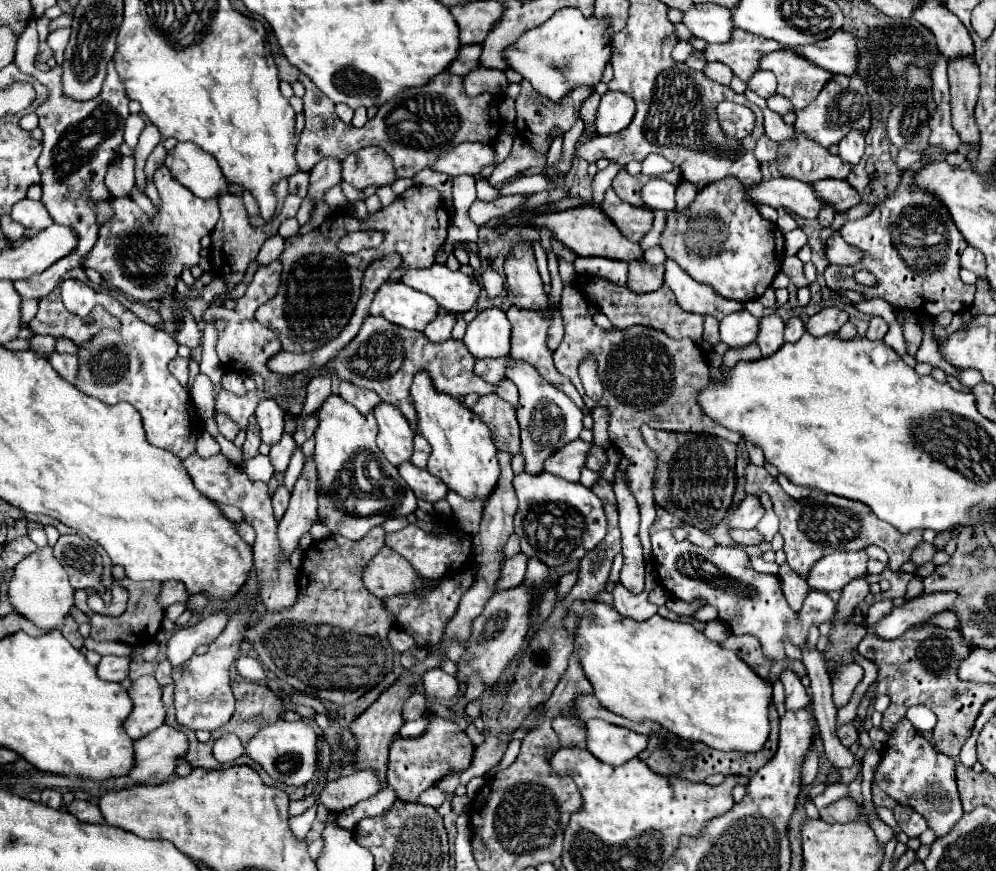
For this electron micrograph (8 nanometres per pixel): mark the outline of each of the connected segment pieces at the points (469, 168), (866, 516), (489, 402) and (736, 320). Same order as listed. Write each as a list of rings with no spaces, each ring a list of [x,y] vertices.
[[[464,142],[454,146],[446,156],[438,158],[434,170],[446,172],[450,176],[460,174],[480,174],[484,168],[496,164],[496,152],[490,144],[482,142]]]
[[[748,464],[746,468],[746,492],[748,494],[758,494],[758,492],[768,492],[774,504],[774,512],[780,518],[780,534],[784,538],[784,552],[788,556],[788,564],[794,566],[794,570],[800,572],[800,576],[808,576],[812,564],[832,552],[856,552],[864,550],[868,546],[880,546],[888,552],[890,562],[888,568],[892,572],[898,572],[904,562],[910,560],[912,550],[922,542],[922,530],[912,530],[910,534],[900,534],[894,526],[888,526],[868,506],[856,500],[824,494],[820,490],[812,490],[808,498],[804,500],[794,500],[790,498],[782,486],[760,466]]]
[[[486,394],[486,396],[480,396],[480,400],[472,406],[472,410],[488,426],[498,450],[518,454],[520,428],[518,428],[516,410],[512,404],[502,400],[498,394]]]
[[[738,310],[720,320],[720,338],[728,346],[744,346],[756,342],[758,336],[758,318],[748,310]]]

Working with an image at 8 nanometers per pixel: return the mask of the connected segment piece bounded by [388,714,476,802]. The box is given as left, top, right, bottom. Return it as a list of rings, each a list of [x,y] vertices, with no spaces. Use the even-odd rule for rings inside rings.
[[[432,714],[428,720],[428,728],[422,736],[416,738],[398,738],[396,744],[390,746],[390,760],[388,760],[388,784],[398,792],[402,802],[416,802],[418,794],[440,778],[444,778],[450,770],[464,770],[472,764],[474,744],[464,730],[456,724],[456,720],[442,718]]]

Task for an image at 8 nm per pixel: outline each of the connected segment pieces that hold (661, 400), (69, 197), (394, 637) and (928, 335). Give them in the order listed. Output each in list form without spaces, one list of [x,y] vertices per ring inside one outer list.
[[[564,288],[560,304],[562,304],[562,320],[564,320],[566,330],[564,330],[564,340],[554,352],[554,366],[558,368],[560,374],[572,380],[572,384],[582,394],[586,406],[594,408],[596,400],[592,400],[584,392],[584,386],[578,376],[578,366],[586,360],[586,356],[594,356],[598,364],[598,376],[604,384],[604,394],[598,400],[598,404],[610,410],[608,432],[610,432],[612,444],[630,460],[626,468],[626,484],[640,508],[640,518],[642,518],[640,542],[644,546],[644,558],[648,560],[652,558],[648,530],[656,518],[656,512],[654,512],[656,504],[652,496],[656,456],[644,444],[640,426],[648,424],[650,428],[660,428],[660,430],[712,434],[734,444],[738,444],[742,436],[738,432],[732,432],[712,422],[700,410],[696,402],[696,394],[710,382],[710,372],[708,372],[708,360],[704,352],[690,338],[674,340],[648,326],[632,326],[626,330],[612,328],[610,332],[596,328],[596,324],[590,318],[586,318],[586,308],[582,308],[584,302],[580,302],[580,292],[576,288]]]
[[[58,28],[48,36],[48,44],[54,50],[54,56],[58,62],[58,66],[48,72],[40,72],[38,68],[34,68],[32,56],[36,56],[36,32],[24,32],[18,38],[18,46],[16,46],[16,66],[22,72],[40,80],[50,90],[48,98],[36,108],[36,114],[40,118],[40,128],[44,130],[42,154],[38,158],[38,168],[42,172],[42,190],[44,190],[42,202],[48,208],[48,212],[56,224],[74,228],[76,236],[78,236],[78,244],[72,254],[66,254],[64,258],[56,260],[48,270],[44,270],[42,274],[36,274],[34,278],[14,282],[14,288],[22,298],[40,300],[40,298],[48,296],[60,284],[62,276],[68,270],[82,268],[84,256],[92,250],[92,246],[98,240],[98,224],[96,224],[90,200],[108,198],[108,190],[104,186],[104,176],[106,176],[110,162],[114,162],[120,154],[120,146],[124,144],[124,138],[122,138],[124,122],[130,114],[126,90],[124,90],[112,62],[108,64],[108,74],[102,84],[102,92],[94,100],[74,102],[74,100],[64,98],[62,86],[60,86],[60,76],[62,76],[60,64],[62,64],[62,50],[66,48],[68,38],[70,38],[70,28]]]
[[[396,628],[388,632],[388,642],[390,642],[390,646],[392,646],[396,652],[406,652],[406,650],[410,650],[412,646],[416,646],[410,634],[404,634],[404,630],[396,630]]]
[[[930,320],[924,322],[922,330],[924,330],[924,338],[922,338],[922,344],[920,344],[918,352],[916,352],[916,360],[918,360],[918,362],[928,362],[928,364],[932,364],[934,368],[944,370],[946,374],[956,376],[958,374],[957,369],[952,366],[952,364],[948,364],[948,362],[940,356],[940,352],[938,352],[938,348],[936,348],[936,340],[932,338],[932,324],[930,324]]]

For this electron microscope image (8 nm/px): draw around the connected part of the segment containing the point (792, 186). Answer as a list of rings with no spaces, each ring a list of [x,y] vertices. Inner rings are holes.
[[[784,176],[762,180],[760,184],[748,186],[744,192],[754,206],[768,204],[772,208],[790,208],[802,218],[816,218],[818,210],[824,206],[824,202],[812,192],[810,184]]]

